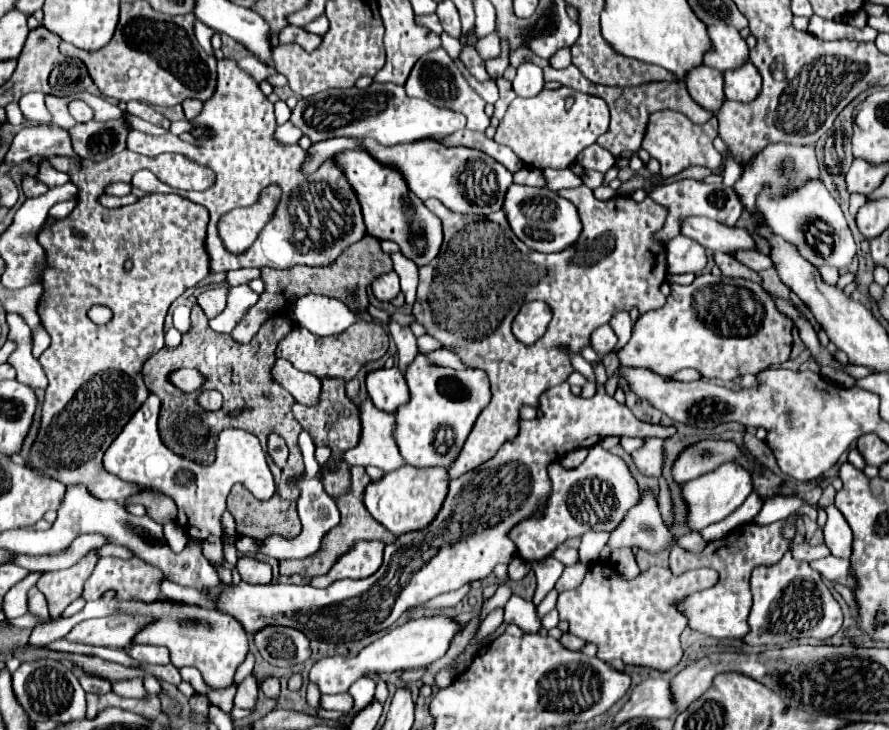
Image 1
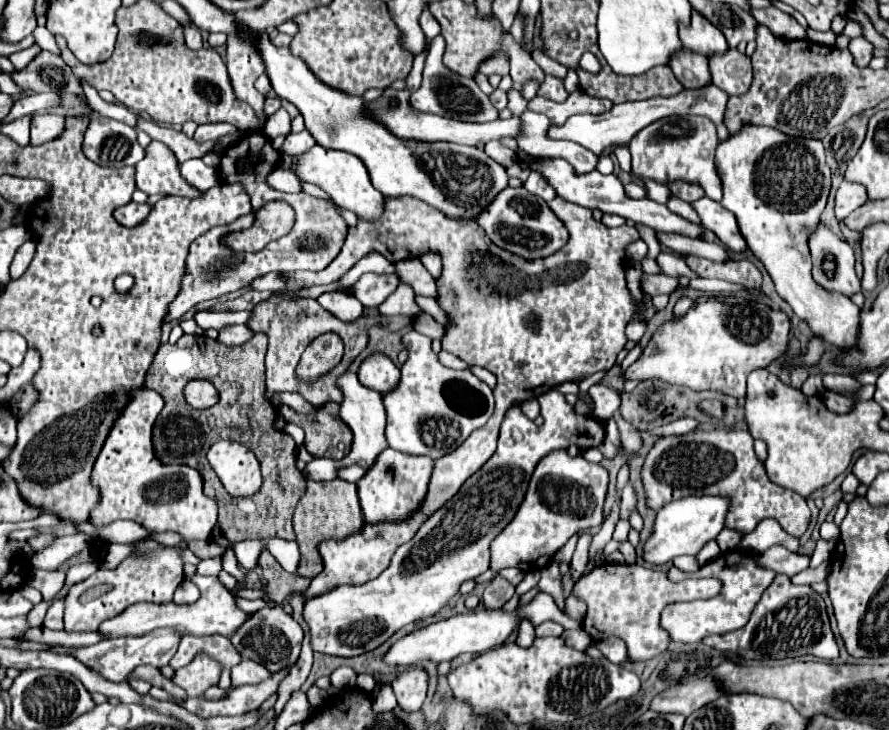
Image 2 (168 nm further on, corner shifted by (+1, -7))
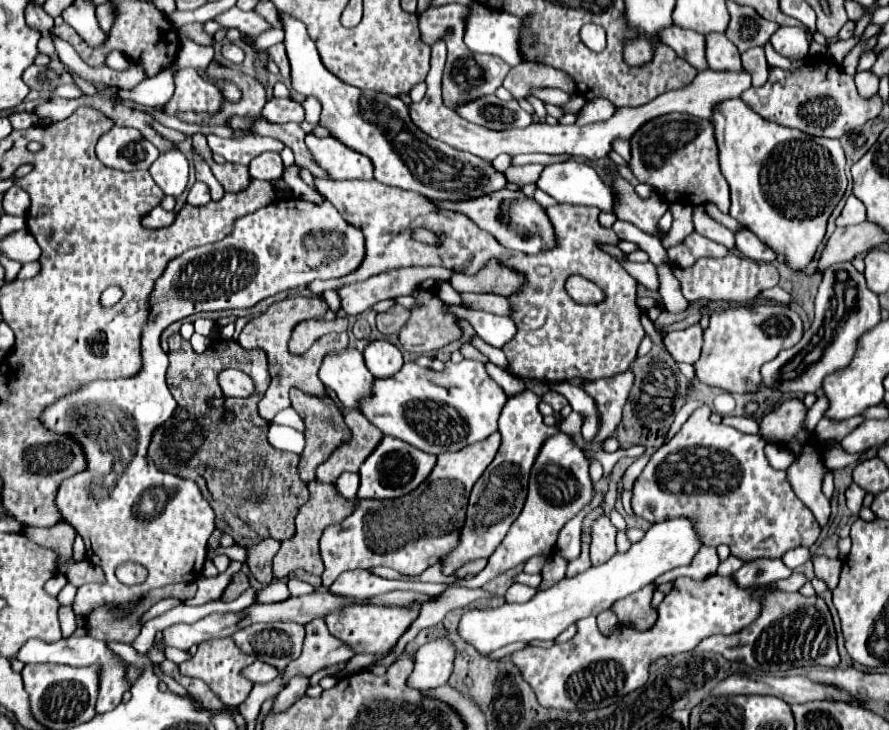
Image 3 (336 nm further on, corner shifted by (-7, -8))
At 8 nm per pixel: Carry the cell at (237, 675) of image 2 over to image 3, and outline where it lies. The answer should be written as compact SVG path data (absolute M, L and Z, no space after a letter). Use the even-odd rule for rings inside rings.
M253 662L251 666L247 666L247 670L243 670L243 676L249 678L253 684L257 682L271 682L275 676L279 674L279 670L275 666L269 666L265 662Z

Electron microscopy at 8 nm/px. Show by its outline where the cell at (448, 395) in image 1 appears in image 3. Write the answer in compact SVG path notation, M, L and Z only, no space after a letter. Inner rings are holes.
M463 360L461 364L447 362L447 368L443 372L435 372L421 366L403 366L391 378L375 378L371 386L371 396L359 400L359 410L383 434L391 434L427 454L437 456L441 452L461 450L493 434L497 430L497 420L505 402L507 402L507 396L503 388L489 378L485 364L477 360Z

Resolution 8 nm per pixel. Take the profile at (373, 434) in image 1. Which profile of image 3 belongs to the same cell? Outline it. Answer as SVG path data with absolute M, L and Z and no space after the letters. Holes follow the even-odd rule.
M353 346L327 354L319 368L319 378L339 394L339 400L345 406L351 408L357 408L359 394L367 394L373 382L373 376L363 362L363 354Z

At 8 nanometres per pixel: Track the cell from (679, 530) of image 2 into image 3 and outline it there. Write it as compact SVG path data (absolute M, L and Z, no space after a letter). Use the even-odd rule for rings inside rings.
M687 518L653 524L647 530L645 538L633 544L627 552L615 554L605 564L591 566L589 570L573 578L559 580L551 588L541 590L525 604L503 604L499 608L467 610L459 622L459 634L479 652L493 652L511 642L555 640L569 624L575 624L579 618L597 616L603 610L609 610L617 600L651 584L667 570L689 564L699 548L699 538L695 538L695 532L691 530L691 522L687 522Z

